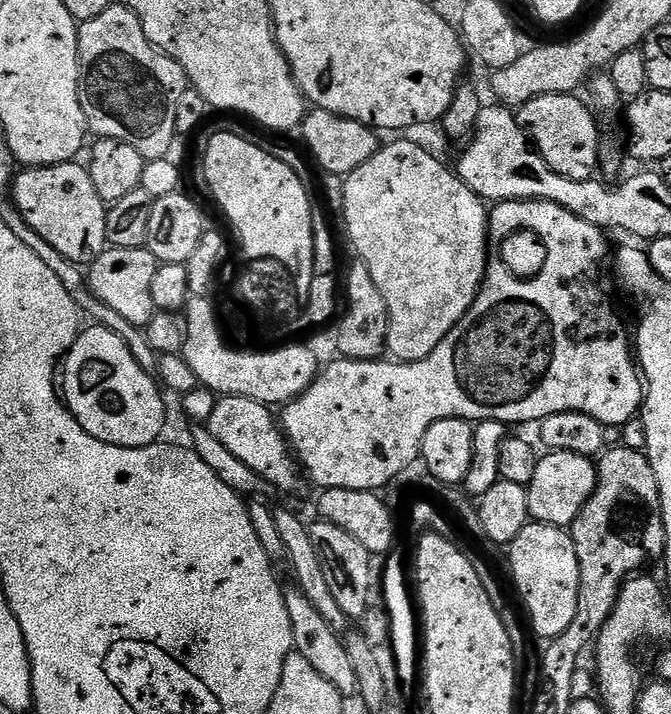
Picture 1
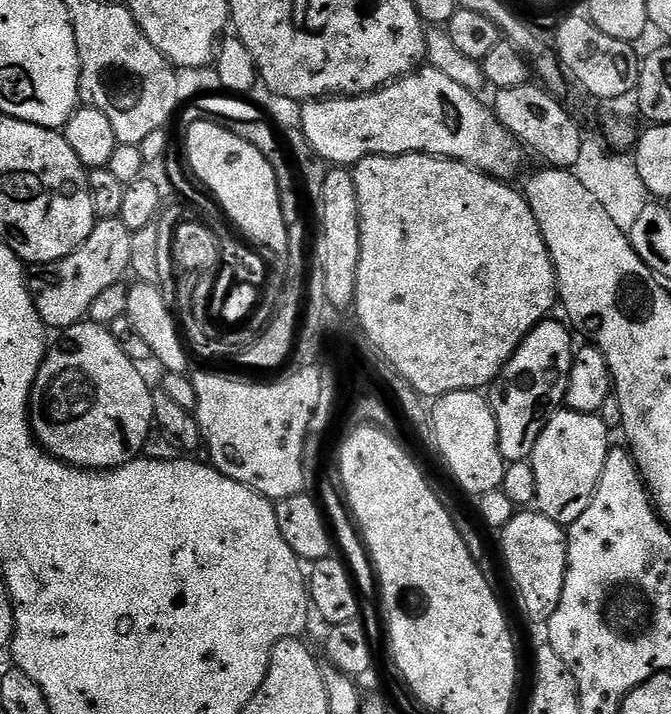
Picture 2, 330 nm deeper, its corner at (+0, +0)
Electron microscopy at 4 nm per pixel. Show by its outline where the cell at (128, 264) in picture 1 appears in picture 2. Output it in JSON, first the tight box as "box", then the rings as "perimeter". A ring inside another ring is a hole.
{"box":[28,219,134,330],"perimeter":[[[121,219],[97,220],[90,238],[78,250],[74,250],[66,258],[55,260],[53,264],[45,264],[35,269],[36,273],[28,276],[28,289],[32,295],[34,306],[42,318],[42,322],[49,329],[61,328],[67,330],[73,324],[79,324],[89,315],[94,300],[100,294],[110,289],[110,286],[121,283],[125,279],[124,275],[130,272],[134,264],[132,255],[132,237],[134,233],[128,229]]]}

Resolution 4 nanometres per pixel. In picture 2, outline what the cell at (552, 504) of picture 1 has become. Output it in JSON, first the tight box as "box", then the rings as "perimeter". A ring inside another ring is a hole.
{"box":[530,410,610,526],"perimeter":[[[561,410],[548,419],[532,451],[530,463],[534,478],[538,478],[535,507],[546,518],[562,526],[582,518],[598,490],[610,451],[608,424],[604,418],[600,414]]]}

